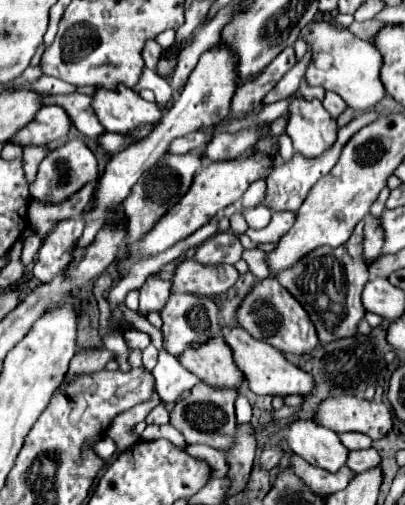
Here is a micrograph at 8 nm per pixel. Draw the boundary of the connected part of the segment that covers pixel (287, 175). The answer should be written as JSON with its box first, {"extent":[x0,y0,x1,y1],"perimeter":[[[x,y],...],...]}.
{"extent":[260,111,378,213],"perimeter":[[[376,111],[360,113],[358,117],[354,117],[346,127],[342,127],[342,129],[338,131],[338,141],[336,141],[336,145],[334,145],[328,153],[324,153],[322,157],[306,159],[306,157],[302,157],[300,153],[296,153],[292,161],[288,161],[288,163],[276,163],[276,165],[272,167],[270,175],[266,177],[266,195],[264,195],[264,199],[262,199],[260,205],[268,207],[268,209],[272,209],[272,211],[292,211],[292,213],[296,213],[296,211],[300,209],[302,201],[306,199],[308,191],[312,189],[312,185],[316,185],[316,181],[318,181],[320,177],[324,177],[324,173],[330,173],[330,169],[336,165],[336,161],[338,161],[338,157],[340,157],[340,151],[342,151],[342,147],[346,145],[346,141],[348,141],[356,131],[360,131],[364,125],[368,125],[368,123],[372,123],[372,121],[376,121],[376,119],[378,119],[378,113],[376,113]]]}

